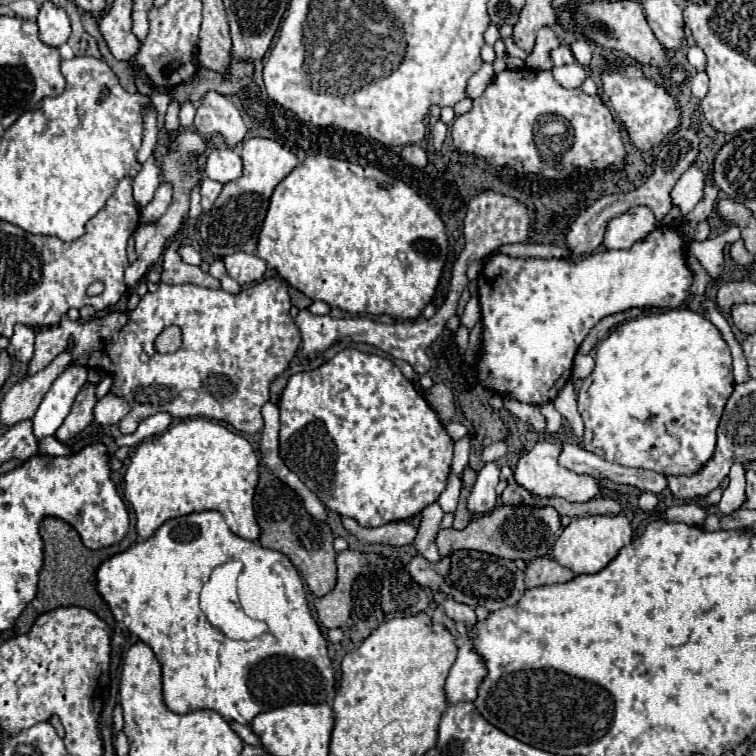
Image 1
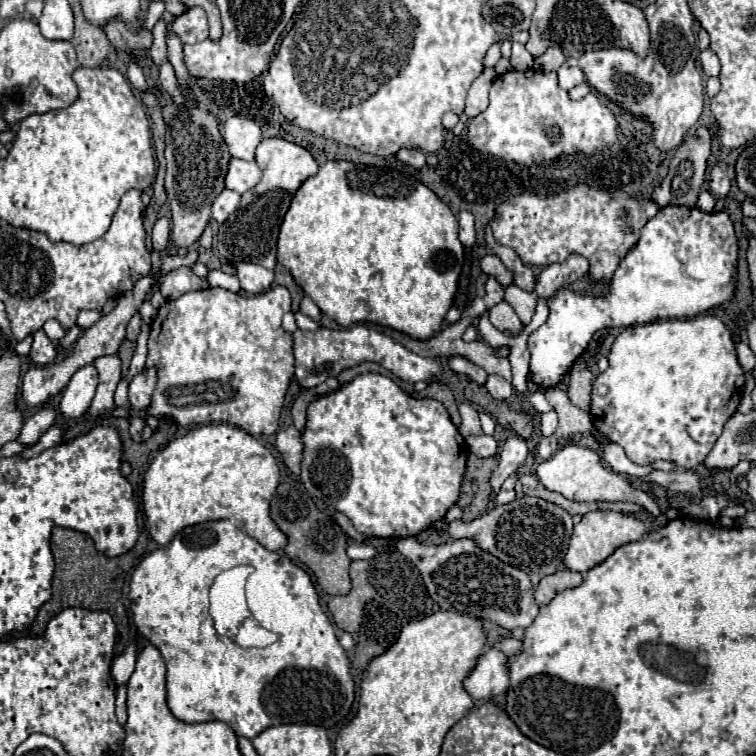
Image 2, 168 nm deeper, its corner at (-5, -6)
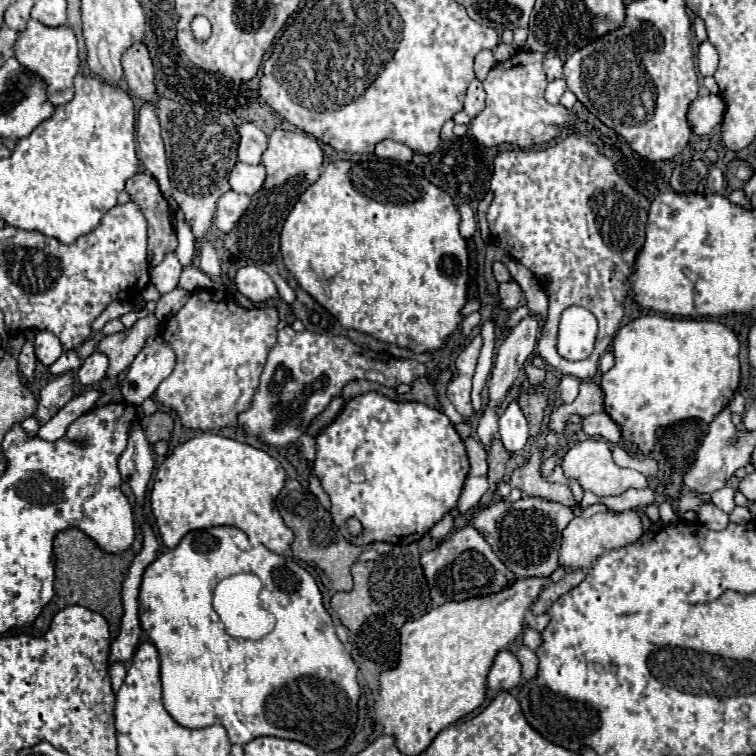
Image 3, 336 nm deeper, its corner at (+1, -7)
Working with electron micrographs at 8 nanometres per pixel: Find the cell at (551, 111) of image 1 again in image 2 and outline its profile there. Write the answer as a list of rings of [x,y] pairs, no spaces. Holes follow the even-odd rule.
[[[508,71],[506,75],[496,77],[490,89],[490,105],[484,113],[476,115],[468,121],[468,141],[480,153],[490,153],[498,159],[518,165],[550,165],[564,155],[586,153],[598,155],[610,145],[618,141],[618,123],[614,113],[596,97],[594,93],[586,95],[580,101],[572,101],[570,95],[560,89],[556,71],[542,73],[542,71]]]

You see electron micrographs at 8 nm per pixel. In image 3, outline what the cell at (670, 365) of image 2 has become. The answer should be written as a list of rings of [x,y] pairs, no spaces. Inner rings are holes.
[[[646,314],[618,330],[612,352],[616,364],[600,380],[606,414],[642,452],[652,450],[658,428],[688,418],[710,424],[728,406],[740,384],[740,342],[716,320]]]

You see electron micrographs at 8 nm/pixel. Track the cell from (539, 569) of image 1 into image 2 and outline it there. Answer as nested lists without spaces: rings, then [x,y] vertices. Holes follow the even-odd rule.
[[[564,569],[564,571],[556,571],[552,575],[546,575],[540,579],[540,583],[536,585],[534,589],[534,597],[540,605],[546,605],[552,601],[552,597],[564,589],[570,589],[570,587],[576,587],[584,581],[584,577],[576,571],[570,571],[570,569]]]

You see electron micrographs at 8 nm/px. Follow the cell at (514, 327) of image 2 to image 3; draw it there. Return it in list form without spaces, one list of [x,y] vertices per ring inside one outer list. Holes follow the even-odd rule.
[[[508,280],[504,284],[500,284],[500,290],[498,290],[498,306],[500,308],[516,308],[522,300],[524,292],[520,288],[520,284],[516,280]]]

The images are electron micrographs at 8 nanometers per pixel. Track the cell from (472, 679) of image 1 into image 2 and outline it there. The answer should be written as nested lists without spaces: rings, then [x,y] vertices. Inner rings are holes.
[[[488,647],[476,661],[476,667],[464,677],[464,689],[474,701],[490,701],[508,689],[506,655]]]

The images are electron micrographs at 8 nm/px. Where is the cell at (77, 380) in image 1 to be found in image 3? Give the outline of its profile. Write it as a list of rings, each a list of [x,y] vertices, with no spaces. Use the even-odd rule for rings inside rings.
[[[94,350],[80,366],[78,380],[82,386],[94,386],[106,378],[106,370],[108,370],[108,356]]]

